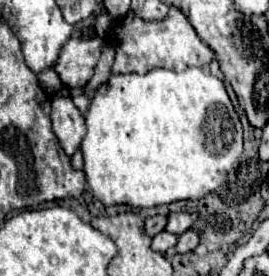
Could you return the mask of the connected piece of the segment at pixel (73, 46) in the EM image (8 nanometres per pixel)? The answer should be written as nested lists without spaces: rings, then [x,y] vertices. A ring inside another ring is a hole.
[[[73,37],[65,45],[65,51],[61,51],[53,69],[57,71],[57,75],[67,87],[71,89],[85,87],[93,77],[103,45],[105,45],[105,39],[101,37],[93,37],[93,39]]]

